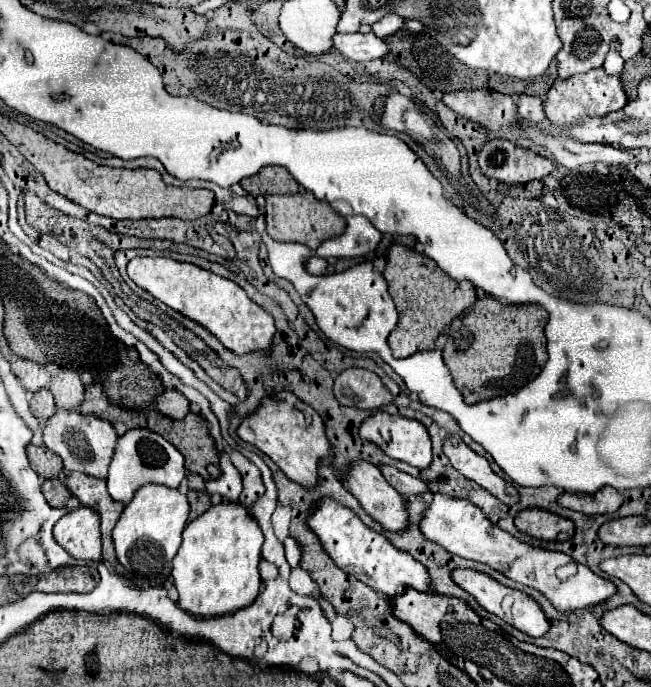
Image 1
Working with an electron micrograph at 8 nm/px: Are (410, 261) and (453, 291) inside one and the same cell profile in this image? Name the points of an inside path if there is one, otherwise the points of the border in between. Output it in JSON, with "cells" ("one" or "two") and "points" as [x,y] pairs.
{"cells":"one","points":[[439,279]]}

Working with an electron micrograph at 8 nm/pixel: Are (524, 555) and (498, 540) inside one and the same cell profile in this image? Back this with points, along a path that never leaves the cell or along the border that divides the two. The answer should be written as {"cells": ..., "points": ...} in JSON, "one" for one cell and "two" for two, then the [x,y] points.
{"cells":"one","points":[[512,551]]}

